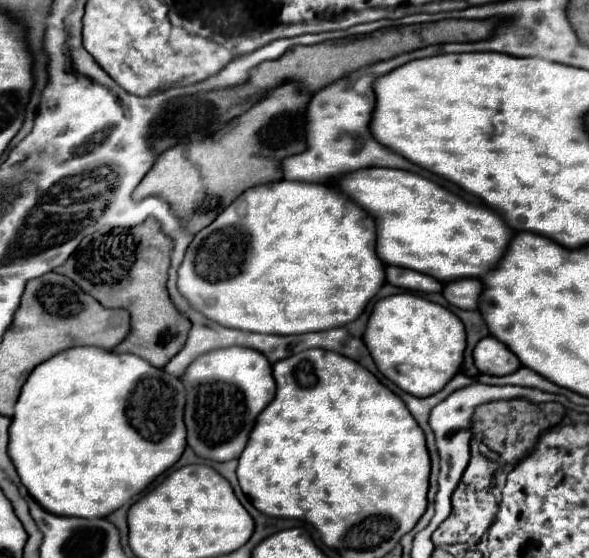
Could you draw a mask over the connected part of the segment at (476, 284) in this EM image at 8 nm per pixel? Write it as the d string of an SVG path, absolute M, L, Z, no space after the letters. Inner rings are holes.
M459 279L443 287L443 297L459 309L473 311L479 305L479 291L483 291L483 283L479 279Z

